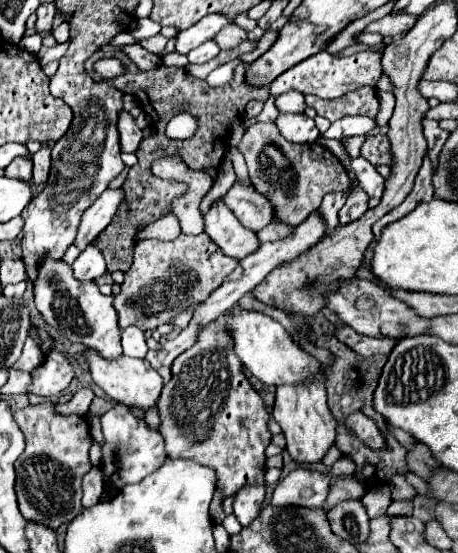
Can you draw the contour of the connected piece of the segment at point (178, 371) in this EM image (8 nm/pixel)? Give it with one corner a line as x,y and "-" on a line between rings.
215,322
203,326
195,344
173,360
171,374
173,378
165,384
159,400
161,436
169,458
191,458
213,468
217,472
217,488
221,488
225,496
235,494
243,486
265,484
265,448
271,442
271,432
267,430
269,412
263,398
247,380
241,360
233,352
233,338
229,330

